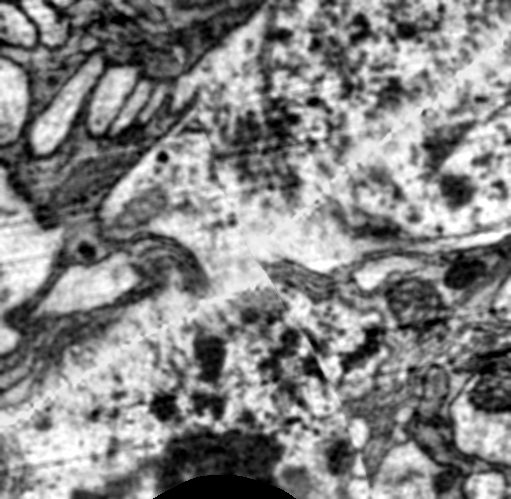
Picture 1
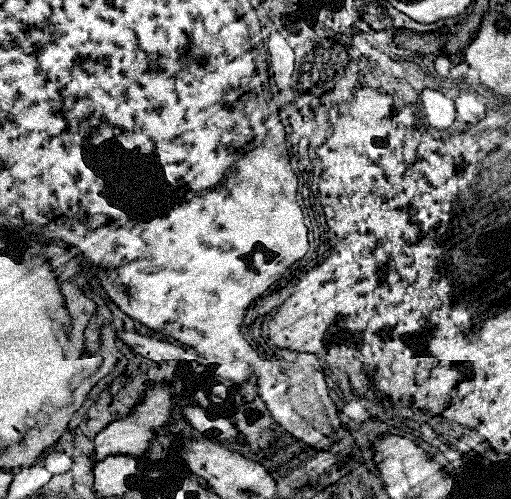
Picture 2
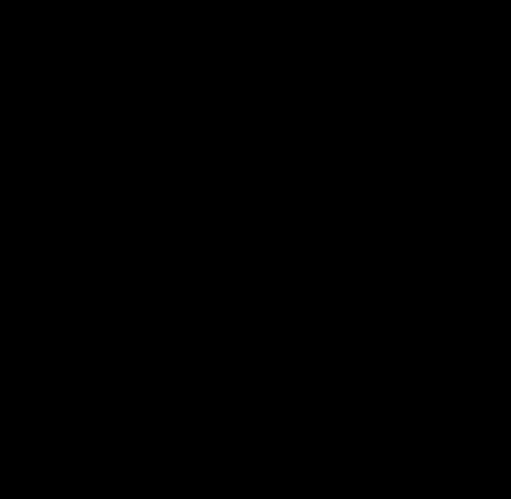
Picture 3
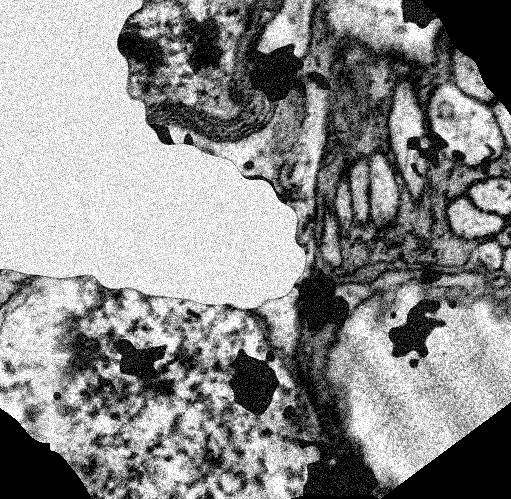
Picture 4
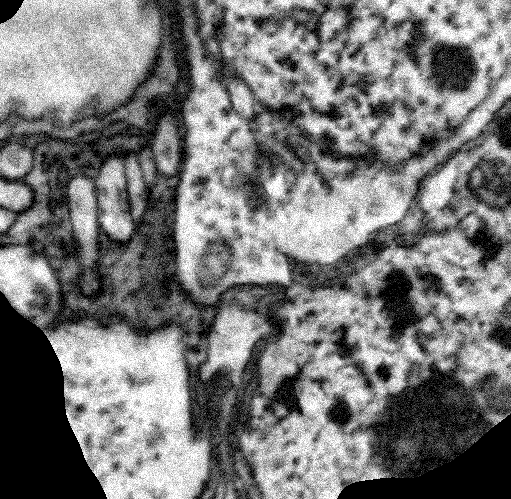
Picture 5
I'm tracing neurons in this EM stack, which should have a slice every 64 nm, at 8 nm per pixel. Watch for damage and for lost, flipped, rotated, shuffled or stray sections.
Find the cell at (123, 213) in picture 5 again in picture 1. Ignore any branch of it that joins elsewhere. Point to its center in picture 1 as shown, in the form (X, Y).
(110, 93)

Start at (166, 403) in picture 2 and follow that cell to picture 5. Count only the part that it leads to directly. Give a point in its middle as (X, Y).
(18, 198)

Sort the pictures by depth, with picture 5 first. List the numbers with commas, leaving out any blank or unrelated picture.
5, 1, 4, 2

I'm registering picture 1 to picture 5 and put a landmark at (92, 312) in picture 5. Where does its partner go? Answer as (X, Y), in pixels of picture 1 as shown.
(32, 158)

